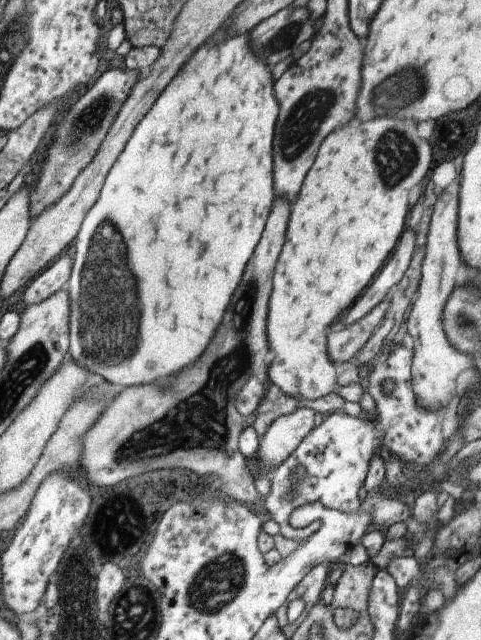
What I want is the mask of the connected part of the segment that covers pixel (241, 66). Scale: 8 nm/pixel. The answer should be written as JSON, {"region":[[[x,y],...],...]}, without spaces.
{"region":[[[219,28],[209,40],[197,49],[197,52],[184,64],[179,74],[163,89],[151,110],[139,122],[135,132],[115,164],[111,167],[99,200],[87,212],[81,228],[74,239],[74,264],[67,289],[71,297],[71,316],[69,322],[69,354],[79,366],[86,368],[96,379],[109,381],[115,388],[139,386],[144,384],[161,384],[169,386],[169,380],[179,372],[187,370],[199,360],[207,346],[211,344],[215,328],[221,322],[221,316],[239,286],[243,270],[261,240],[261,232],[274,202],[273,192],[273,136],[275,122],[279,116],[279,102],[273,94],[273,76],[271,70],[261,58],[251,52],[249,36],[229,36]]]}

